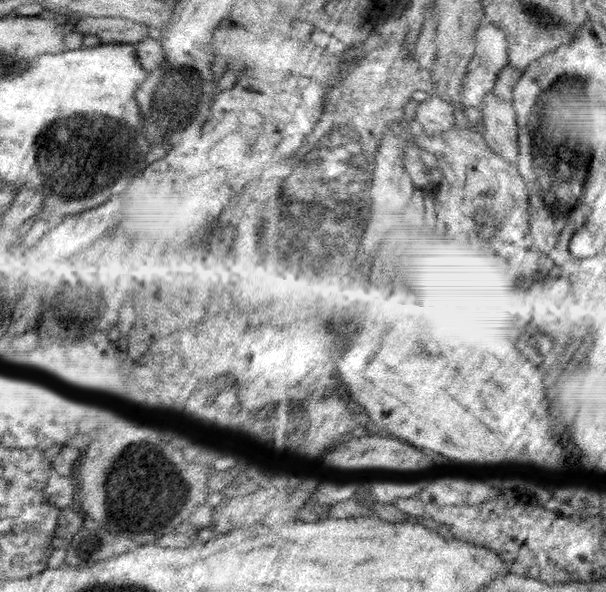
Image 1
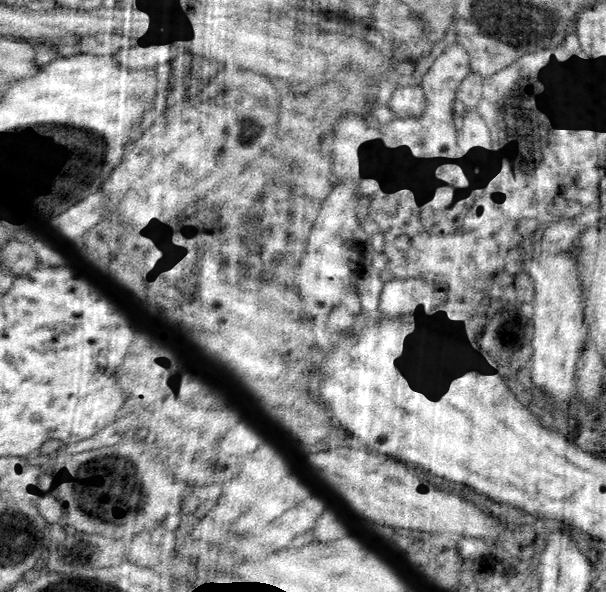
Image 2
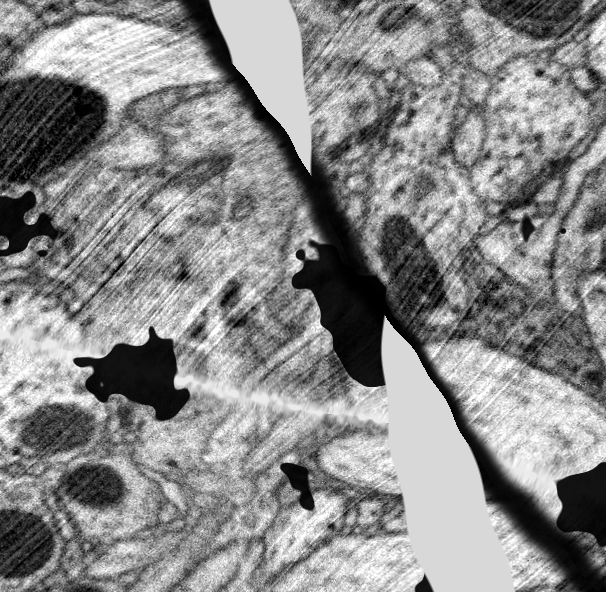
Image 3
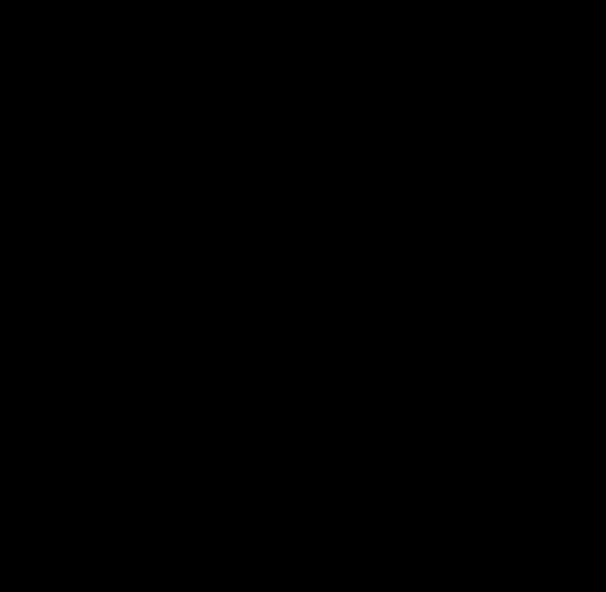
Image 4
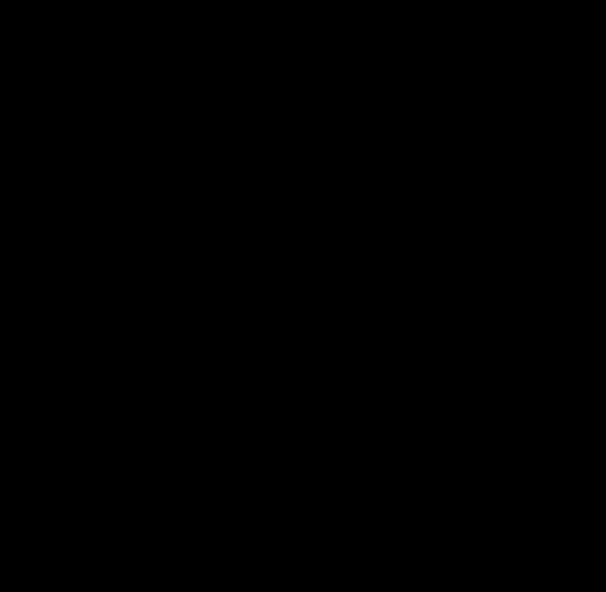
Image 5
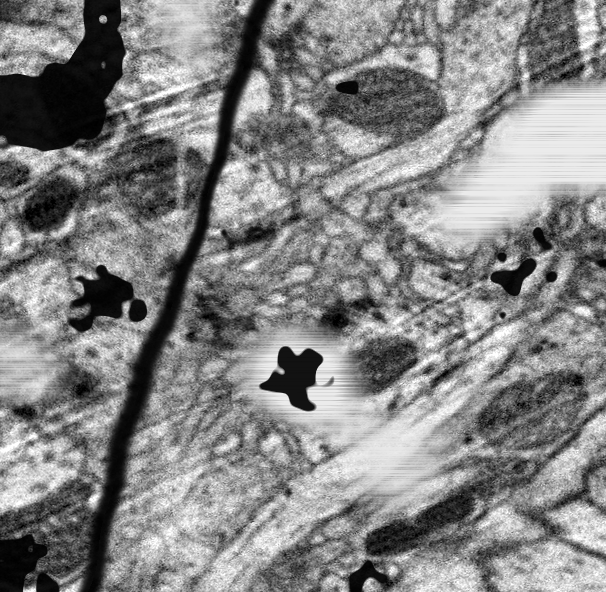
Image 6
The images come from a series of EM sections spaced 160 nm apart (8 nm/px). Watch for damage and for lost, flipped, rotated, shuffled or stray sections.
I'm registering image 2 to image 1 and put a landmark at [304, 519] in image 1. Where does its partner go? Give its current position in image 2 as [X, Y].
[281, 537]

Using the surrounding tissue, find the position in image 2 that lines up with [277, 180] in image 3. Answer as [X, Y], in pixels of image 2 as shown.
[272, 242]

